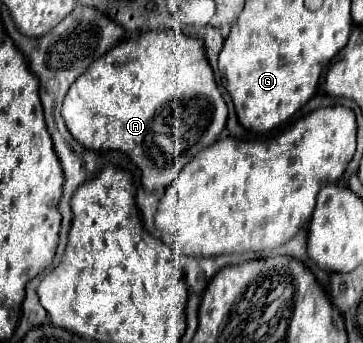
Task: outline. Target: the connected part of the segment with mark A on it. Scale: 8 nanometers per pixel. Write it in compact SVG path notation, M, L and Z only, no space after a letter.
M169 29L169 31L145 31L141 33L137 39L127 39L123 41L121 45L113 47L109 53L105 53L101 59L93 61L93 67L89 67L89 71L85 71L85 75L81 75L73 87L67 91L65 95L65 103L63 103L63 109L61 109L61 115L63 115L63 121L69 129L69 133L85 147L85 149L91 149L91 151L123 151L139 169L141 169L141 183L145 187L145 191L161 191L165 187L169 187L169 183L173 183L173 179L177 179L177 175L181 173L181 169L205 147L213 145L217 141L217 137L221 135L221 131L225 129L225 121L227 121L227 105L225 105L225 99L221 95L221 91L217 89L217 83L215 83L215 75L213 75L213 69L209 67L209 61L205 59L205 49L203 49L203 43L195 37L187 37L175 29Z

